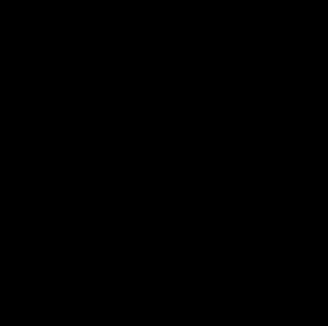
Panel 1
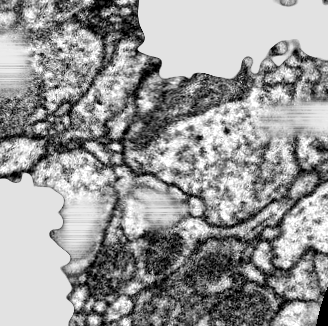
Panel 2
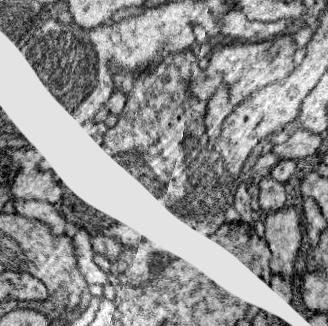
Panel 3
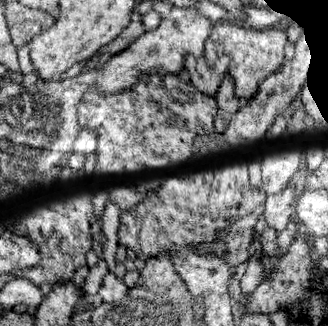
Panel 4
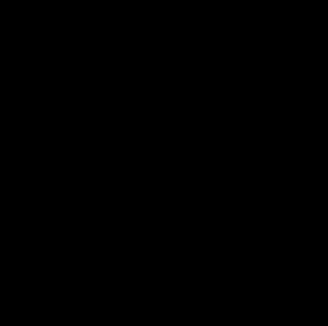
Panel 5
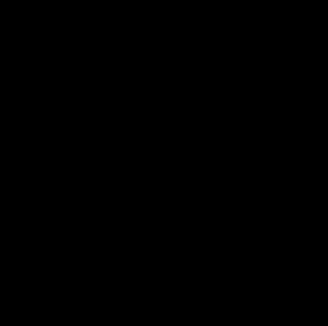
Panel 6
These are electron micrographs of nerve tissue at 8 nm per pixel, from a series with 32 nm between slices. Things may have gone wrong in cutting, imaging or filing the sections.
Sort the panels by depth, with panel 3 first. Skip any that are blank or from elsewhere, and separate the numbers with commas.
3, 4, 2

